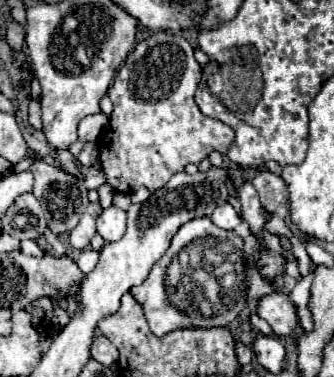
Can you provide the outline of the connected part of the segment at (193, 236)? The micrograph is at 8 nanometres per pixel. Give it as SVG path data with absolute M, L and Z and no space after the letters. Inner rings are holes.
M209 217L191 219L189 223L179 227L179 231L175 233L171 241L171 247L151 267L149 277L141 285L129 289L131 295L143 307L145 319L153 335L163 337L183 327L195 327L195 329L197 327L201 329L227 327L231 321L235 321L235 317L245 307L245 299L247 299L247 283L245 283L247 259L245 259L243 247L233 243L233 239L237 237L231 231L215 227ZM211 245L221 251L221 263L223 263L223 271L215 273L215 287L211 283L213 281L211 273L217 265L205 257L205 249ZM227 267L231 267L231 271L227 271Z

